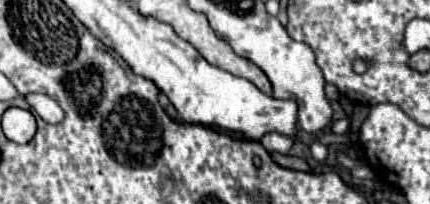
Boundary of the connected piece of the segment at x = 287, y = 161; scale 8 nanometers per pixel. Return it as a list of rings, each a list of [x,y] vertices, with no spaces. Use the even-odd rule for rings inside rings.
[[[271,154],[273,160],[283,166],[283,168],[291,168],[291,170],[303,170],[303,172],[309,172],[311,168],[307,166],[305,160],[297,158],[297,156],[289,156],[289,154]]]

